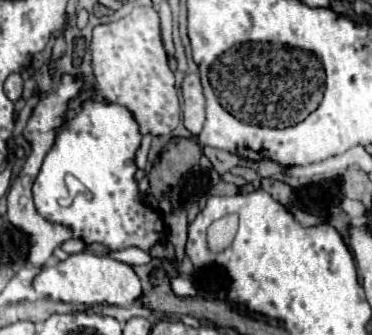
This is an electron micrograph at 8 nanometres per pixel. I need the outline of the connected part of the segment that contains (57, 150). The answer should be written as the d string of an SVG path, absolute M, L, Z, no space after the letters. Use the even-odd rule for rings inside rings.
M88 99L82 103L76 117L68 119L62 129L58 129L56 141L50 149L50 153L44 157L44 163L40 167L40 173L32 185L34 205L36 211L46 217L50 223L64 225L72 231L72 239L82 239L84 243L102 243L108 249L126 249L126 247L138 247L146 253L152 251L152 247L164 239L164 221L162 215L148 207L146 193L138 191L138 181L134 179L138 167L136 167L136 151L140 147L142 133L138 129L138 123L134 121L132 113L124 105L114 105L106 101L94 101ZM66 175L74 175L80 179L94 195L92 201L86 201L84 197L78 197L72 207L60 207L58 199L68 195L66 187Z

